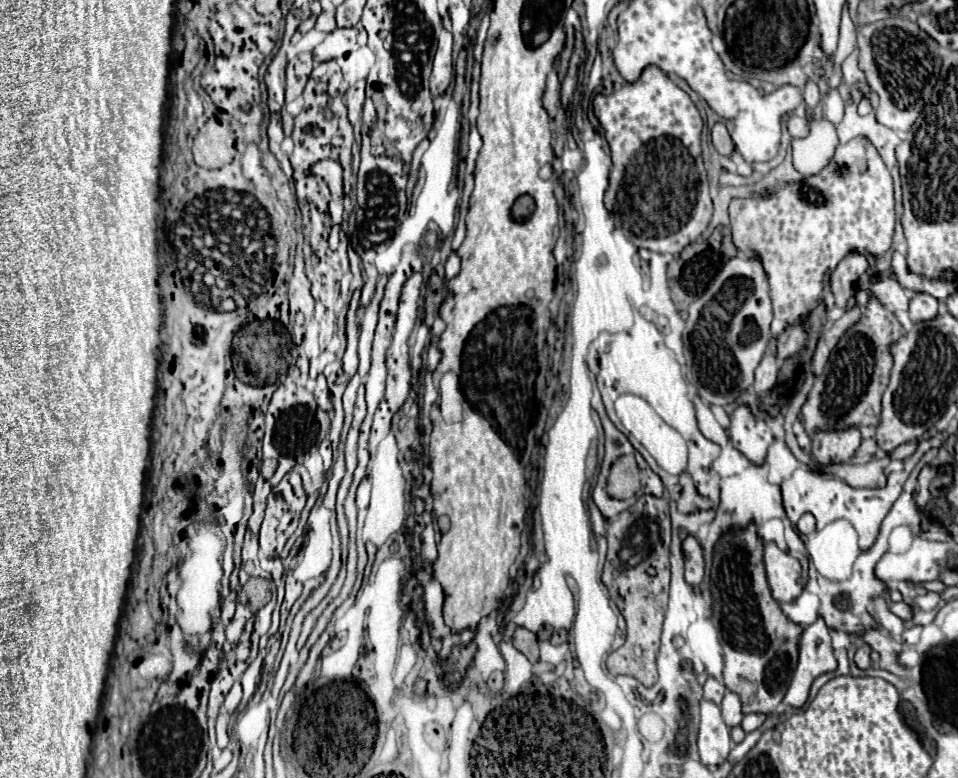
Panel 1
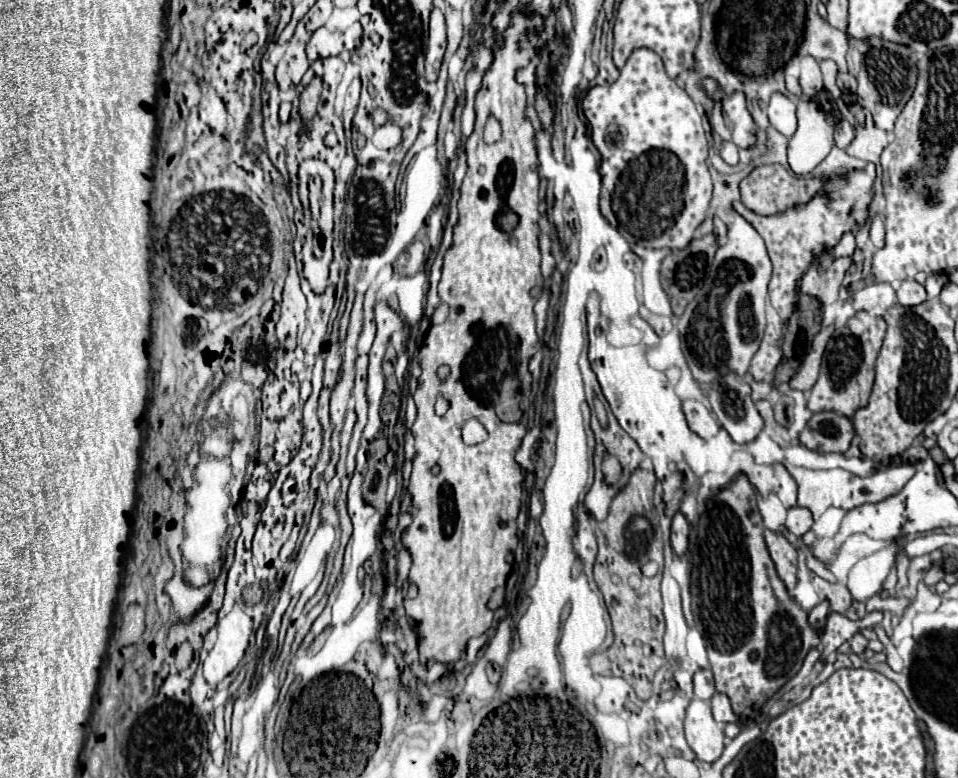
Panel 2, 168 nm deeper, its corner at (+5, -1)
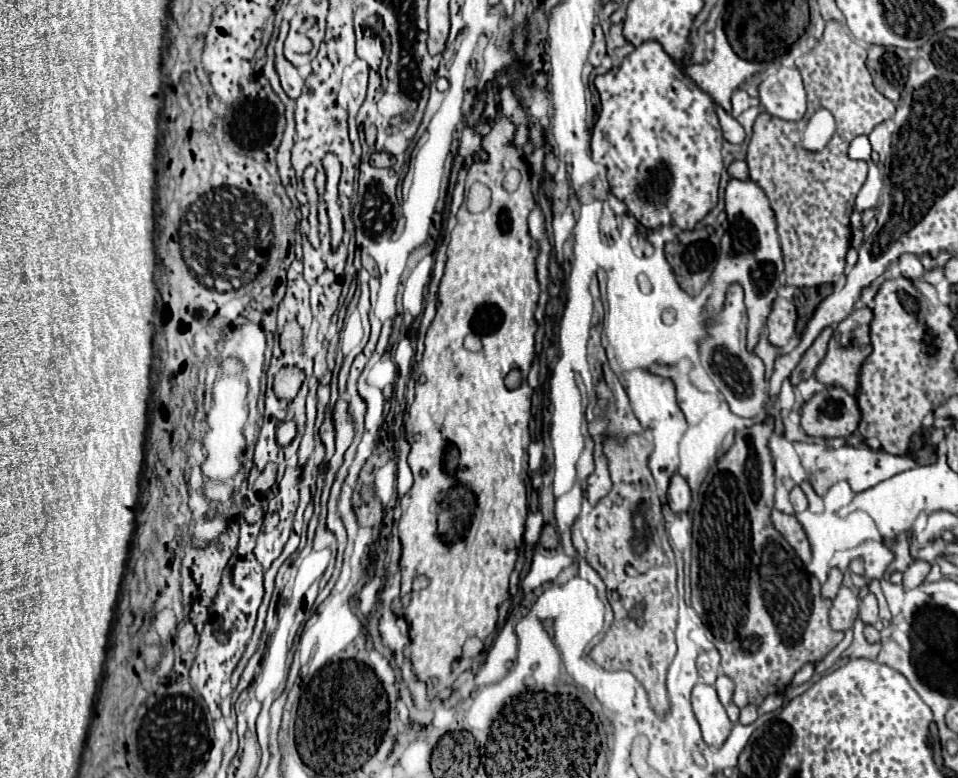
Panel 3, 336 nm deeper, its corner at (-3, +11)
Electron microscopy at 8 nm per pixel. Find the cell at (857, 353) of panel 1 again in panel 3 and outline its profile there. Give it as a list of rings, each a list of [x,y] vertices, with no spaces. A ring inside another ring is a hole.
[[[859,308],[851,312],[837,328],[833,334],[833,340],[829,340],[829,350],[827,356],[823,358],[823,364],[817,368],[815,378],[825,384],[825,386],[841,386],[847,390],[851,396],[857,394],[859,390],[859,374],[861,368],[871,354],[871,320],[873,320],[873,310],[871,308]]]

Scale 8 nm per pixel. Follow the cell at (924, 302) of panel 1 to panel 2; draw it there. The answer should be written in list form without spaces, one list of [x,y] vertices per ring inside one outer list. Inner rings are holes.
[[[907,278],[897,288],[897,300],[903,306],[917,306],[923,300],[927,300],[927,292],[925,292],[925,288],[919,282],[915,282],[913,278]]]

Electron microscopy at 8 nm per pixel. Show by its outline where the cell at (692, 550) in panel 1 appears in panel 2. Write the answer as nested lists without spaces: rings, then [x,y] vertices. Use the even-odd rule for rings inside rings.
[[[677,512],[673,516],[673,524],[671,524],[671,546],[675,550],[675,554],[685,554],[687,550],[687,536],[689,536],[689,522],[685,520],[685,516],[681,512]]]

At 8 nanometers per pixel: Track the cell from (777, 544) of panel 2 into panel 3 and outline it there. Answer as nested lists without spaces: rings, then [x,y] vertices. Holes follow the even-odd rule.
[[[773,510],[771,512],[771,520],[773,520],[773,526],[783,534],[783,538],[797,552],[797,556],[801,558],[801,562],[809,564],[809,560],[811,560],[811,548],[809,548],[807,536],[805,536],[801,524],[797,522],[797,518],[789,516],[789,514],[783,514],[779,510]]]

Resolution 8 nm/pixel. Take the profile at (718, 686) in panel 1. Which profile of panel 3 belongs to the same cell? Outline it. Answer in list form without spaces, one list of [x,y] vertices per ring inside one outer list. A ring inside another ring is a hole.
[[[709,650],[709,652],[699,654],[697,670],[699,670],[701,682],[715,684],[717,676],[719,676],[719,652],[717,650]]]

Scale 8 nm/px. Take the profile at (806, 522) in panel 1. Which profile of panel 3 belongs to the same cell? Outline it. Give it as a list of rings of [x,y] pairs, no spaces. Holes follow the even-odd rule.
[[[795,486],[795,488],[791,490],[791,504],[793,504],[795,512],[803,512],[803,510],[807,510],[807,508],[809,508],[807,498],[805,498],[805,494],[801,492],[801,488],[799,488],[799,486]]]

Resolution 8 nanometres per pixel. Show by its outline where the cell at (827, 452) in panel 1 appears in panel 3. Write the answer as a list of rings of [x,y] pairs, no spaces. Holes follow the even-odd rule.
[[[843,388],[817,392],[801,410],[801,428],[809,436],[851,436],[861,420],[857,400]]]

